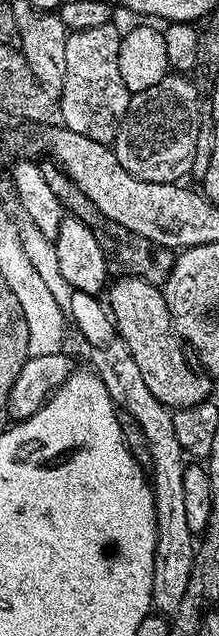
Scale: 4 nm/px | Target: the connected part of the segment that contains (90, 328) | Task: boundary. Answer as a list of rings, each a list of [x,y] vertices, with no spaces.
[[[30,221],[24,222],[19,227],[19,239],[23,243],[23,248],[33,269],[37,269],[41,281],[45,281],[45,289],[49,289],[49,293],[53,293],[59,308],[65,309],[70,322],[71,319],[75,322],[80,337],[87,342],[87,355],[91,358],[92,363],[90,366],[105,385],[105,389],[109,389],[109,397],[115,402],[116,408],[133,413],[133,417],[137,417],[137,425],[141,425],[141,429],[145,429],[145,437],[149,441],[149,453],[151,454],[149,482],[151,491],[155,494],[155,516],[157,517],[157,549],[153,565],[151,598],[156,612],[173,613],[179,608],[181,597],[185,597],[185,589],[189,589],[189,577],[193,573],[197,547],[194,542],[191,544],[193,534],[189,529],[188,518],[185,517],[183,482],[186,471],[185,452],[181,449],[181,445],[177,441],[177,433],[173,429],[172,408],[157,401],[157,397],[153,397],[153,393],[149,393],[149,385],[145,385],[145,377],[141,377],[141,369],[138,368],[137,361],[133,361],[129,347],[125,345],[125,341],[119,335],[119,330],[115,328],[114,319],[109,317],[108,308],[96,296],[75,290],[73,285],[69,285],[69,281],[65,281],[65,277],[61,277],[61,265],[57,262],[57,249],[54,242],[47,235],[41,233],[41,229],[37,229],[37,225],[33,225]]]

